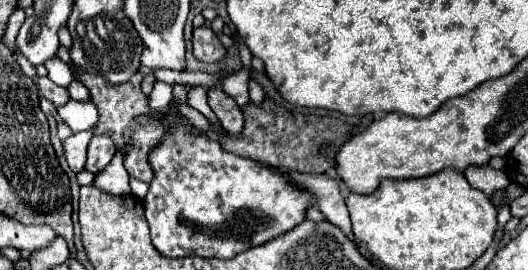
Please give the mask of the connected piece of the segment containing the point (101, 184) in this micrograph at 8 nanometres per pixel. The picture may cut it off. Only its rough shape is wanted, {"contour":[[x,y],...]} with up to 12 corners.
{"contour":[[125,150],[97,174],[95,186],[109,194],[129,194]]}

